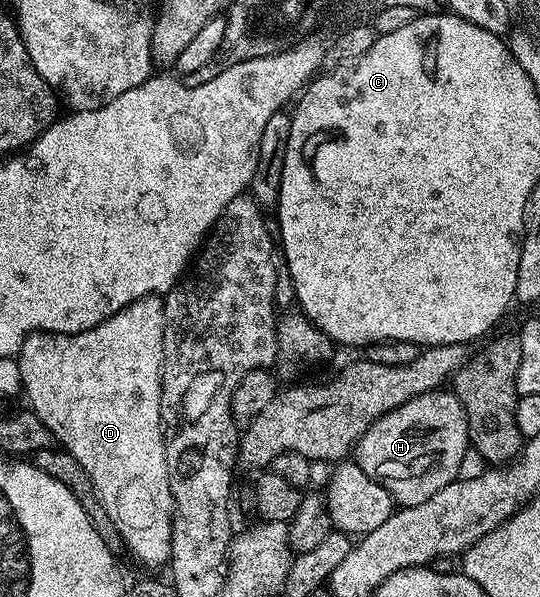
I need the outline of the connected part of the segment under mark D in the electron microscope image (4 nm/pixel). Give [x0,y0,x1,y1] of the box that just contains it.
[18,296,172,569]

